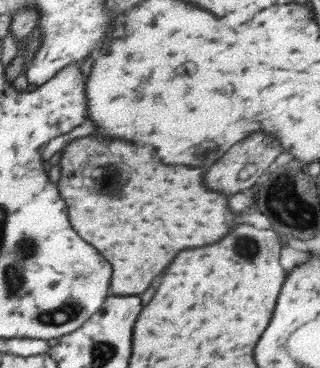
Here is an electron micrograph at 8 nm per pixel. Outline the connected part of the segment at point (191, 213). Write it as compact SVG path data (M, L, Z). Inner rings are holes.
M88 135L70 140L61 150L61 176L57 187L68 206L74 230L112 264L111 294L142 294L180 250L212 244L226 236L228 224L232 222L232 214L226 210L228 198L202 186L202 168L168 166L156 156L152 146L140 146L138 152L136 146L124 140L108 142L92 138L94 136Z

